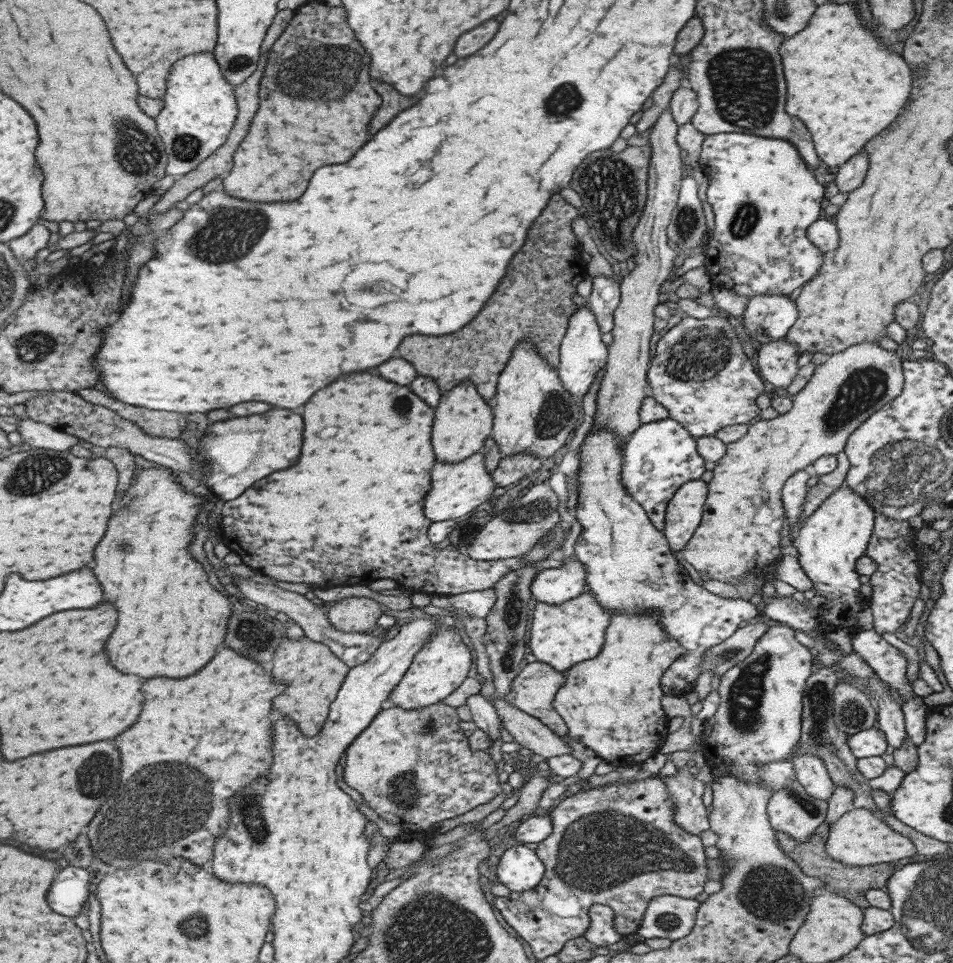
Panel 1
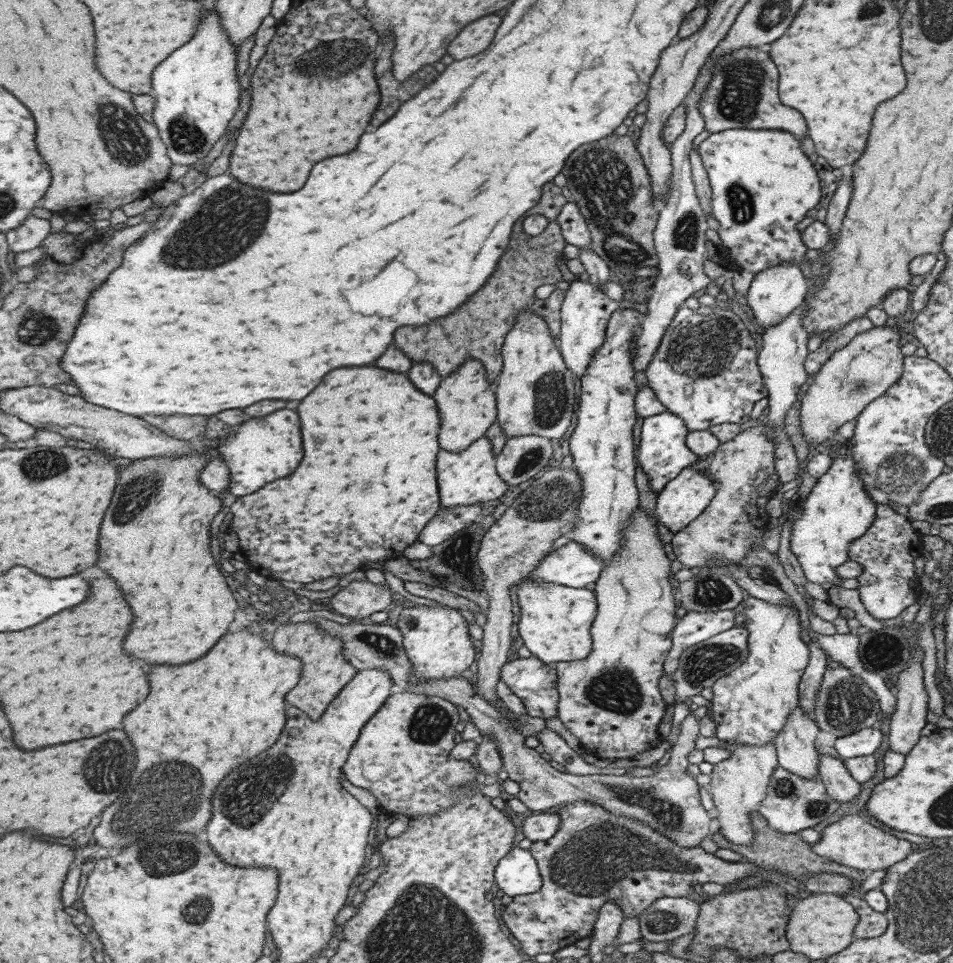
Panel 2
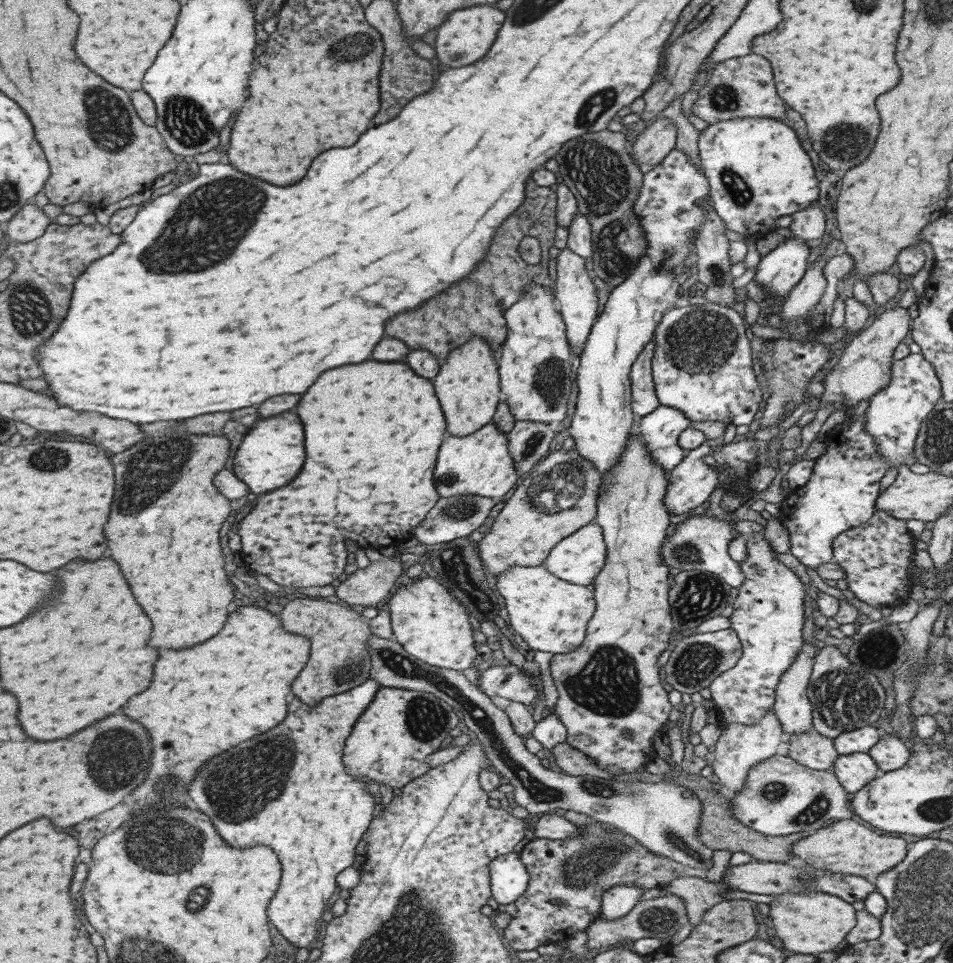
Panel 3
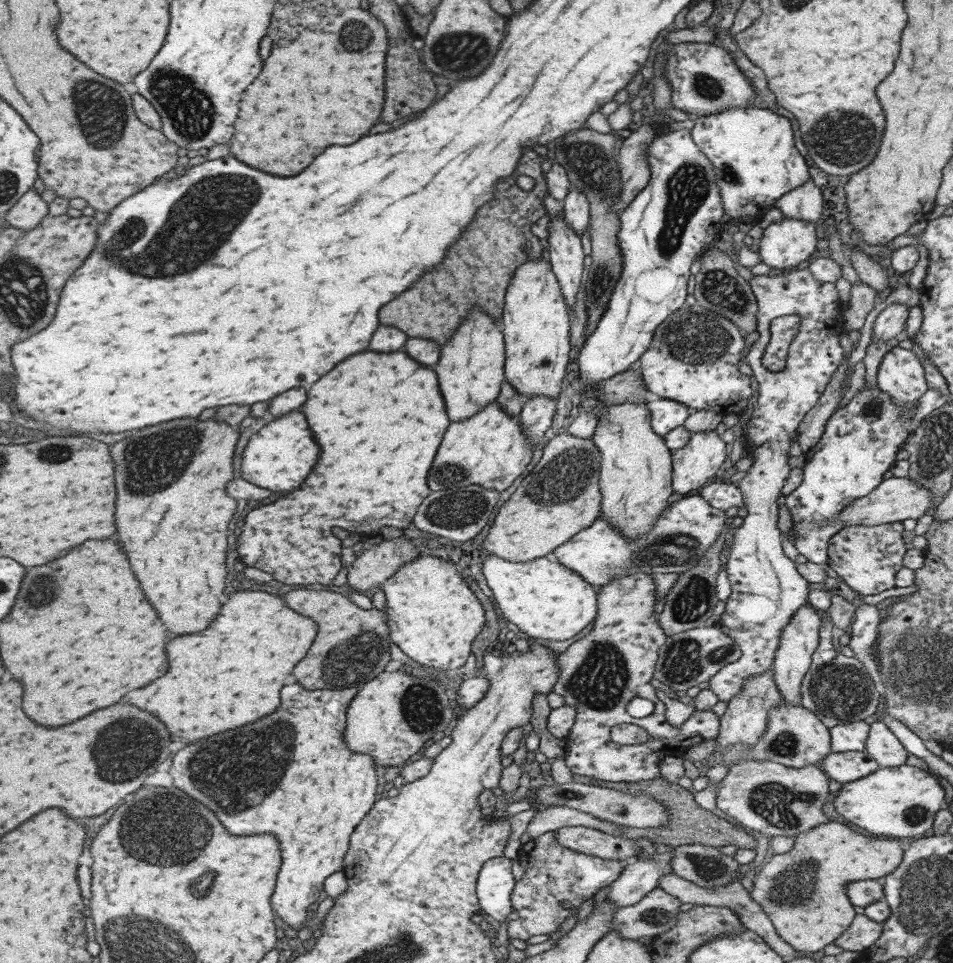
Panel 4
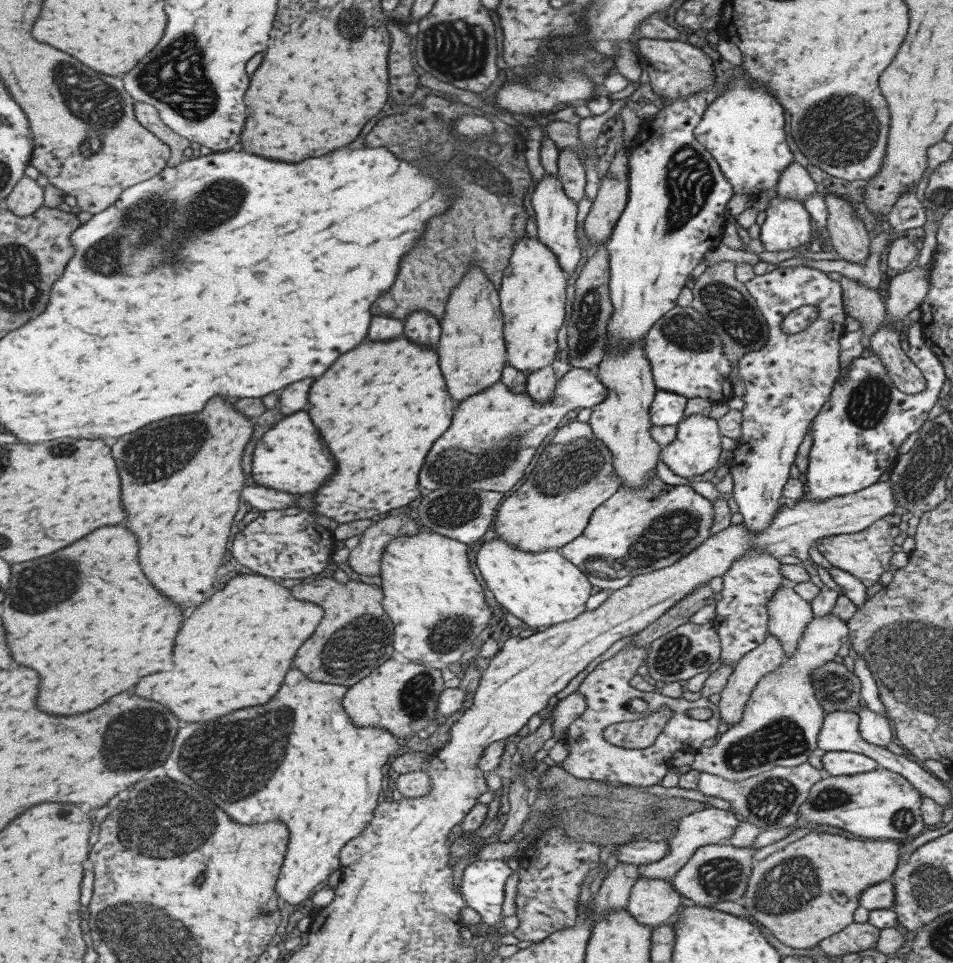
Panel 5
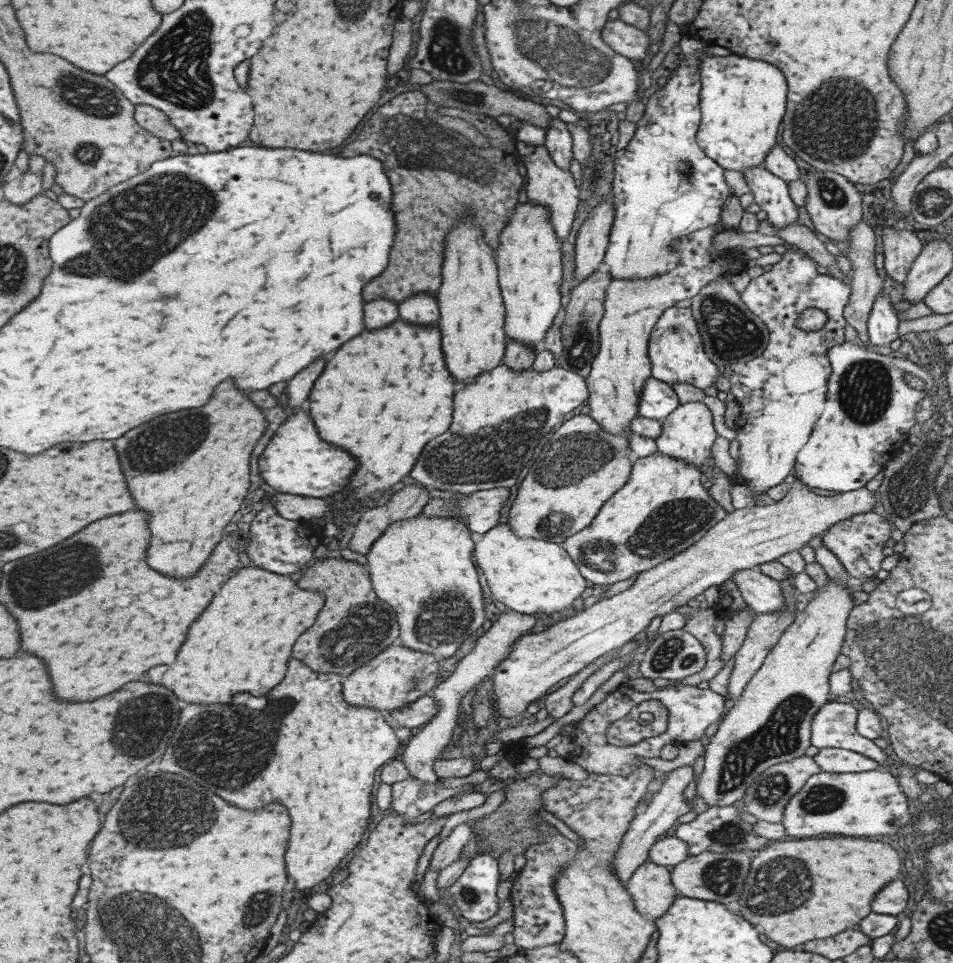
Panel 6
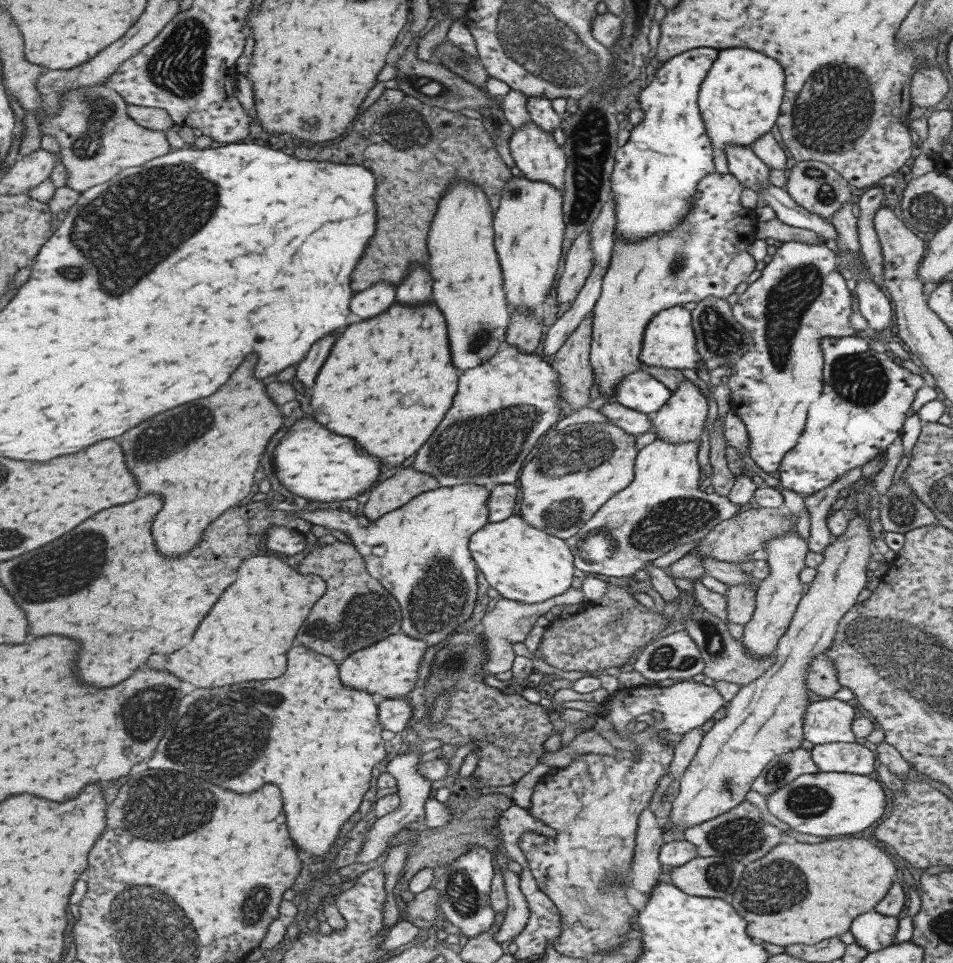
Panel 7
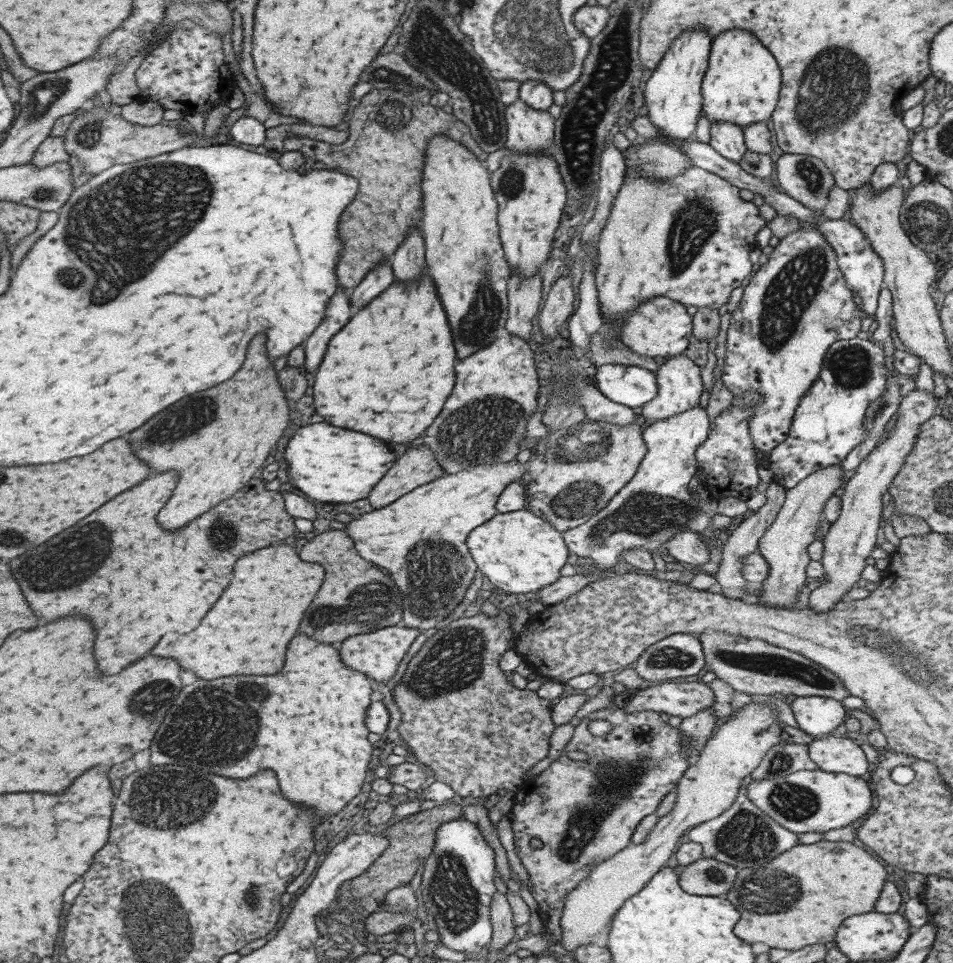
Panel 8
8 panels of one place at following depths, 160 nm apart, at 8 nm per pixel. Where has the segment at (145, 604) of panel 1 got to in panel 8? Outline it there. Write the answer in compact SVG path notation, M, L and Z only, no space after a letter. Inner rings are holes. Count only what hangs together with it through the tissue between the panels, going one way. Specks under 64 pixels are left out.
M265 334L253 336L247 345L245 360L231 382L183 398L163 410L163 414L157 414L147 426L129 434L135 454L157 472L177 470L181 474L171 502L163 508L163 514L159 514L159 522L167 530L183 528L209 508L233 497L281 438L289 422L289 408L263 344Z

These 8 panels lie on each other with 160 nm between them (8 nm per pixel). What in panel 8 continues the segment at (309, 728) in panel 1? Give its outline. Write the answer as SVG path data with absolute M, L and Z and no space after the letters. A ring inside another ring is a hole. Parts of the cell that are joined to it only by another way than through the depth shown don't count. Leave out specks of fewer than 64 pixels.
M330 529L312 539L299 542L299 558L303 562L320 564L324 570L323 584L311 606L303 614L299 632L319 642L341 642L344 638L375 629L393 626L402 618L402 598L399 589L383 571L361 558L351 537L342 529Z

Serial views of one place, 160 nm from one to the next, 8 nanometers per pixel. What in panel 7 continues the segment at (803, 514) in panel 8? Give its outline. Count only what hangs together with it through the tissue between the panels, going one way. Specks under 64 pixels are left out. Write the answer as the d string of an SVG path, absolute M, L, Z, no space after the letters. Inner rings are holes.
M787 531L778 537L770 538L764 546L765 562L769 567L769 574L758 582L754 596L754 609L751 618L743 625L742 637L744 651L754 659L769 656L774 652L777 641L799 604L806 586L799 582L799 574L804 567L804 558L808 551L806 542L799 537L797 531Z

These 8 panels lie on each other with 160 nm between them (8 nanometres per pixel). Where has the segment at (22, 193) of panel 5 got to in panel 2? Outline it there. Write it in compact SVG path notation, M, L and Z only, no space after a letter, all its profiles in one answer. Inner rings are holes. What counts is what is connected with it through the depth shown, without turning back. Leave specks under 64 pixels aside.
M33 215L27 217L18 229L6 233L13 253L27 252L37 246L43 246L50 234L51 222L49 219L37 218Z

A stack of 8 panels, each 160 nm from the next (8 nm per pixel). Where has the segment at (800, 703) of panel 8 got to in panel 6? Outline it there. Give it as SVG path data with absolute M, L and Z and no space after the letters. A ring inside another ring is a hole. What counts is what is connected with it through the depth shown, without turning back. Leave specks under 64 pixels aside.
M827 701L823 703L817 709L817 712L812 716L810 724L810 745L815 746L815 748L841 748L843 750L850 750L854 753L862 754L871 760L874 760L879 764L880 769L891 770L891 766L887 763L885 767L885 754L882 749L877 747L872 740L861 736L857 731L855 726L856 716L858 713L858 708L854 704L840 703L835 701Z

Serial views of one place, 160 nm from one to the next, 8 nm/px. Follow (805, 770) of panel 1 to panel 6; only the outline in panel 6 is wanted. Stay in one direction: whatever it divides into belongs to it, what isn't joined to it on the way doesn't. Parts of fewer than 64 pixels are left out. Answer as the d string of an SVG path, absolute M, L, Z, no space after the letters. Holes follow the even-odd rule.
M754 568L737 570L729 580L733 581L746 606L754 610L755 614L780 611L784 607L779 582Z

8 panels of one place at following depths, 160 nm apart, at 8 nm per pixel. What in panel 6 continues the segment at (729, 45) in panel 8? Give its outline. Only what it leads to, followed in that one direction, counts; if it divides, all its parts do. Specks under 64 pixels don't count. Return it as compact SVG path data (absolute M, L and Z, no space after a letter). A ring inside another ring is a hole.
M681 35L678 45L682 53L695 53L700 58L700 121L695 135L699 148L727 170L742 172L752 166L762 166L764 156L776 144L777 128L785 114L787 90L783 74L767 62L743 55L708 54L709 45L701 44L694 36Z

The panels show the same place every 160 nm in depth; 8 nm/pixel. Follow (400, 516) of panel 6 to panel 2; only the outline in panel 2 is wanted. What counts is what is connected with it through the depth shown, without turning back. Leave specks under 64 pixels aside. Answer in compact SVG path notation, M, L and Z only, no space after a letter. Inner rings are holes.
M365 579L352 581L332 595L330 608L333 612L347 617L350 622L358 622L358 620L365 622L370 614L387 608L392 601L387 585L376 585Z

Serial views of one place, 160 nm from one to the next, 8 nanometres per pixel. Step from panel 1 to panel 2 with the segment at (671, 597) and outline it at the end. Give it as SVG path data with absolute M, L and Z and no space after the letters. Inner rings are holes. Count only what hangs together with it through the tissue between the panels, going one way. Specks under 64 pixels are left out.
M621 308L614 311L609 320L601 346L595 352L595 358L591 358L589 367L585 369L579 378L580 394L575 428L569 436L569 454L580 478L580 498L576 507L576 523L570 530L571 541L578 542L585 549L589 549L592 555L600 558L602 568L605 568L618 548L622 545L622 532L628 523L631 511L638 507L637 489L633 483L635 474L635 458L633 457L632 427L635 423L634 396L636 395L635 382L633 381L634 369L629 360L630 341L634 338L635 331L640 329L641 316L633 308ZM733 608L731 610L716 610L715 612L687 610L681 619L677 619L669 634L672 645L662 664L662 674L672 680L680 652L685 647L733 627L735 624L733 616L735 616Z

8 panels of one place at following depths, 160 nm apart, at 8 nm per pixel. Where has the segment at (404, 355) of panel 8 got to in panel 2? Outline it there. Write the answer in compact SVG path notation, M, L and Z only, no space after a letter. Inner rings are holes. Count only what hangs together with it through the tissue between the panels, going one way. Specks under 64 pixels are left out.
M339 368L339 370L331 370L327 372L327 376L323 378L323 382L319 382L319 386L315 386L315 390L311 390L311 394L307 394L307 398L303 398L297 406L299 410L299 420L301 420L301 440L303 440L303 460L299 462L299 470L295 470L295 474L289 474L289 478L281 478L281 480L275 480L275 482L269 482L267 486L263 486L263 490L255 492L255 494L249 494L243 498L237 498L235 504L233 504L233 530L235 534L239 536L238 538L238 555L241 559L249 565L250 571L265 576L267 579L280 580L291 580L291 582L300 582L305 584L307 582L313 582L314 580L321 580L321 578L327 578L328 576L341 576L347 573L353 572L355 570L363 569L363 562L369 560L369 562L378 562L377 560L386 560L390 558L400 558L402 550L413 544L413 542L418 540L418 532L425 526L425 523L438 511L440 508L440 502L438 499L438 490L436 487L436 454L439 452L438 436L439 433L439 415L438 410L434 401L434 398L426 394L421 394L417 388L413 388L413 384L407 380L405 374L397 374L397 372L389 372L389 370L379 370L379 368Z

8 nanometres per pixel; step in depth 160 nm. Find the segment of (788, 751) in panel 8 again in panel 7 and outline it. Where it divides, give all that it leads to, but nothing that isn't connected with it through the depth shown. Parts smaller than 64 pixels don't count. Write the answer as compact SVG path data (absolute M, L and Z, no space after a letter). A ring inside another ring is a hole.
M797 747L795 750L771 757L762 773L753 779L750 790L765 798L801 774L817 772L819 770L811 760L810 751Z

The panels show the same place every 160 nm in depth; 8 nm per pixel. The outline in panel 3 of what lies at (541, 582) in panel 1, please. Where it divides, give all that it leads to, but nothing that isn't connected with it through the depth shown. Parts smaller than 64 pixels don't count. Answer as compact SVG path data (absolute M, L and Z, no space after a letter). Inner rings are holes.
M591 522L576 530L573 534L562 538L545 557L542 563L547 573L569 584L591 586L596 574L599 574L606 559L606 546L602 539L602 528Z

